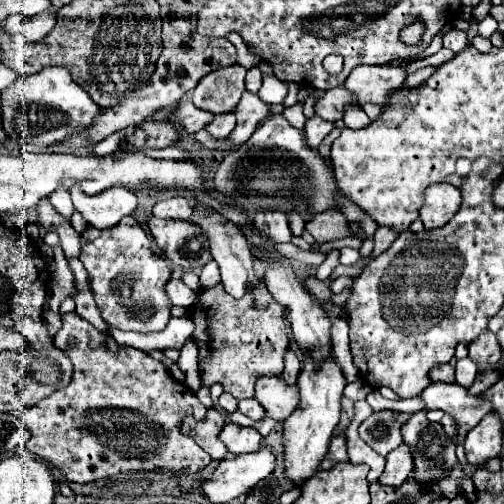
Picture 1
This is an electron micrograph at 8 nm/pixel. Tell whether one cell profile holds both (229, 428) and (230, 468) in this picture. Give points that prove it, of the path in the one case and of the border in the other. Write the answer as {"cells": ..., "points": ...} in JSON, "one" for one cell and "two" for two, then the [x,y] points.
{"cells":"two","points":[[232,456],[236,456],[242,453],[251,453],[253,450],[258,450],[260,446],[260,441],[263,438]]}

